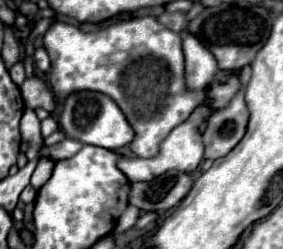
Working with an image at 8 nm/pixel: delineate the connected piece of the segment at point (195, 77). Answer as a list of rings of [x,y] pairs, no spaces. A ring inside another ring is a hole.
[[[187,33],[187,37],[183,39],[183,53],[185,53],[187,87],[203,89],[219,71],[217,59],[193,33]]]

